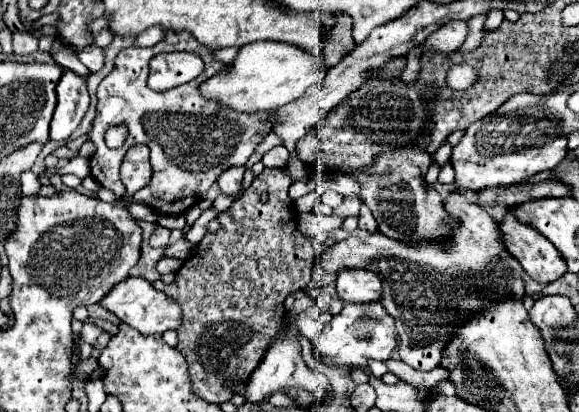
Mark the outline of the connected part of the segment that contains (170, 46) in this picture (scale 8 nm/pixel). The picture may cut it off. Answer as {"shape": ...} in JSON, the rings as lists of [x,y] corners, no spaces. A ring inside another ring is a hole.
{"shape":[[[167,34],[151,48],[129,46],[121,50],[115,58],[113,72],[97,88],[97,116],[91,130],[87,132],[89,140],[97,148],[91,156],[91,176],[101,186],[113,190],[117,196],[125,196],[125,186],[119,180],[121,160],[133,144],[147,144],[151,150],[153,178],[145,188],[133,195],[133,203],[147,203],[157,210],[157,214],[181,214],[201,200],[201,196],[211,188],[223,170],[231,166],[243,166],[257,144],[271,132],[271,112],[239,114],[219,106],[215,100],[205,100],[199,94],[199,84],[211,78],[211,74],[223,70],[223,66],[225,64],[211,58],[211,50],[187,34]],[[159,52],[193,52],[201,56],[205,68],[195,80],[187,84],[165,92],[153,92],[147,86],[149,60]],[[119,124],[127,126],[129,136],[121,148],[109,150],[103,136],[109,128]]]}

